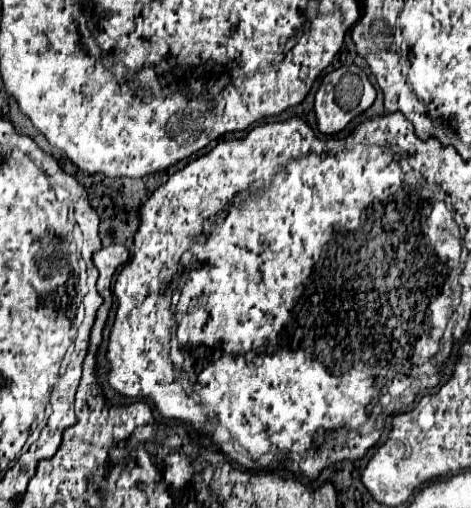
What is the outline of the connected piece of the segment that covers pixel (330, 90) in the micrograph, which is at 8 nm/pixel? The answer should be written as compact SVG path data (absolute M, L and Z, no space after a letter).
M341 66L341 68L325 74L325 78L321 80L321 86L315 94L315 114L317 114L319 130L323 134L341 132L357 114L361 114L363 110L367 110L373 104L375 96L377 96L377 92L373 88L367 72L357 66L351 66L351 68Z

